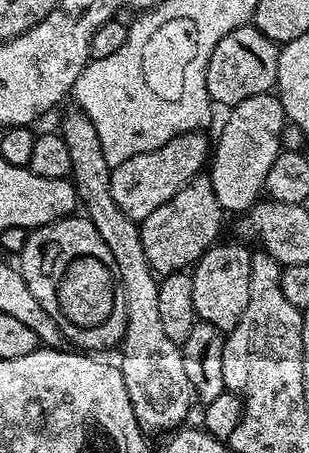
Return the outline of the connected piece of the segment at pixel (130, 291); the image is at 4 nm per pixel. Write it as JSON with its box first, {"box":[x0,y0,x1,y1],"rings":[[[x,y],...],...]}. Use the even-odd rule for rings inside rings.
{"box":[59,108,195,432],"rings":[[[76,108],[70,110],[70,114],[61,122],[59,133],[67,144],[67,156],[71,156],[71,181],[77,187],[80,205],[83,210],[85,206],[84,213],[89,222],[95,224],[95,232],[99,232],[103,244],[111,248],[113,269],[123,292],[125,336],[119,347],[119,353],[122,354],[119,369],[123,384],[127,384],[127,396],[131,400],[135,420],[142,430],[173,432],[186,425],[185,417],[189,409],[195,406],[195,395],[189,387],[187,371],[183,369],[181,347],[167,337],[159,317],[159,280],[150,269],[143,252],[141,227],[121,211],[111,196],[111,167],[103,156],[99,136],[86,114]]]}

